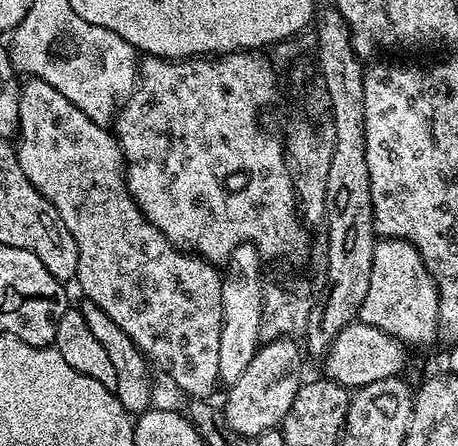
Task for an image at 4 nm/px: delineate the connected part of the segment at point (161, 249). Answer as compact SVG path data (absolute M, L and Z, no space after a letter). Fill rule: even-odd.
M37 77L25 80L20 87L19 141L16 158L20 161L26 179L30 179L30 183L34 183L36 190L56 208L62 223L66 223L70 235L74 235L74 243L78 243L78 271L75 280L80 281L80 289L84 292L83 296L98 307L102 307L102 311L106 311L106 315L110 315L110 319L114 319L114 323L118 323L118 327L122 327L122 331L132 333L137 331L136 329L156 329L161 343L164 344L164 357L168 360L166 369L167 372L171 373L174 383L178 383L178 387L182 387L182 391L188 394L189 398L211 398L213 396L211 393L215 391L216 385L221 384L218 375L218 347L220 346L220 328L224 323L224 315L222 309L222 273L216 270L219 268L213 262L205 261L202 257L178 249L172 242L166 240L162 231L158 231L158 227L148 221L146 215L136 205L135 199L128 194L124 151L120 148L119 141L105 126L94 123L83 111L74 107L74 103L70 103L70 99L66 99L66 95L54 91L54 87L50 87L50 83Z

